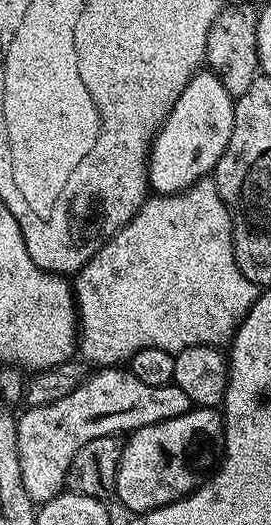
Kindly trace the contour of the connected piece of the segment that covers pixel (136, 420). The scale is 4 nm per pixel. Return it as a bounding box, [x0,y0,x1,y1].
[17,368,192,504]

